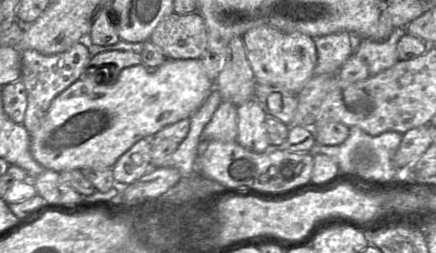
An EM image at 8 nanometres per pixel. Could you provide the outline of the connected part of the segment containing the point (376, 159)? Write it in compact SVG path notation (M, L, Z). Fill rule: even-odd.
M349 127L347 139L335 146L315 144L309 151L312 156L324 154L330 156L338 165L339 171L352 172L366 179L389 180L401 170L397 170L393 165L393 155L399 147L402 134L399 132L388 131L377 136L372 136L364 132L359 127Z

